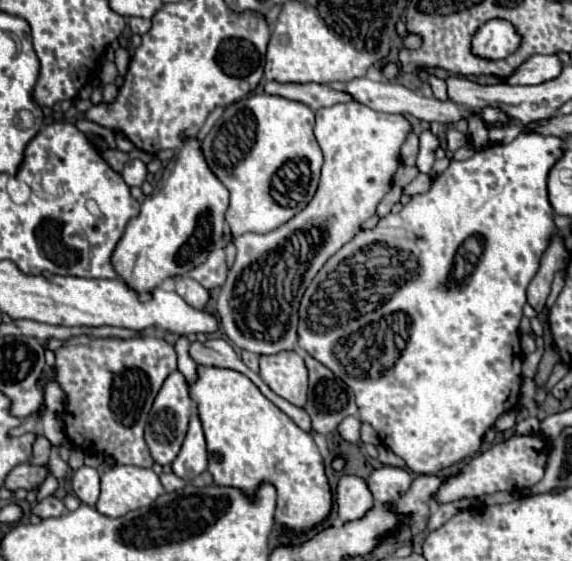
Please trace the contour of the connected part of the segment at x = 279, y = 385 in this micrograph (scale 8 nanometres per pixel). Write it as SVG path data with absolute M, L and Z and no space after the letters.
M281 350L277 354L259 356L259 376L279 396L295 406L307 400L307 368L295 350Z

